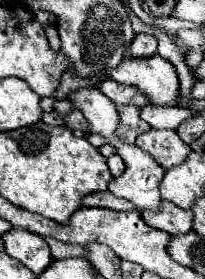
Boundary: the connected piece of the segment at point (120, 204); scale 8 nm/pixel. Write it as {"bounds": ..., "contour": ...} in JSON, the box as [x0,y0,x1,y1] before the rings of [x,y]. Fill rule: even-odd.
{"bounds":[82,190,136,210],"contour":[[[108,190],[106,192],[96,192],[96,194],[90,194],[90,196],[84,196],[82,200],[82,206],[100,206],[100,208],[110,208],[110,210],[134,210],[136,206],[124,198],[118,198],[118,196],[112,196]]]}

